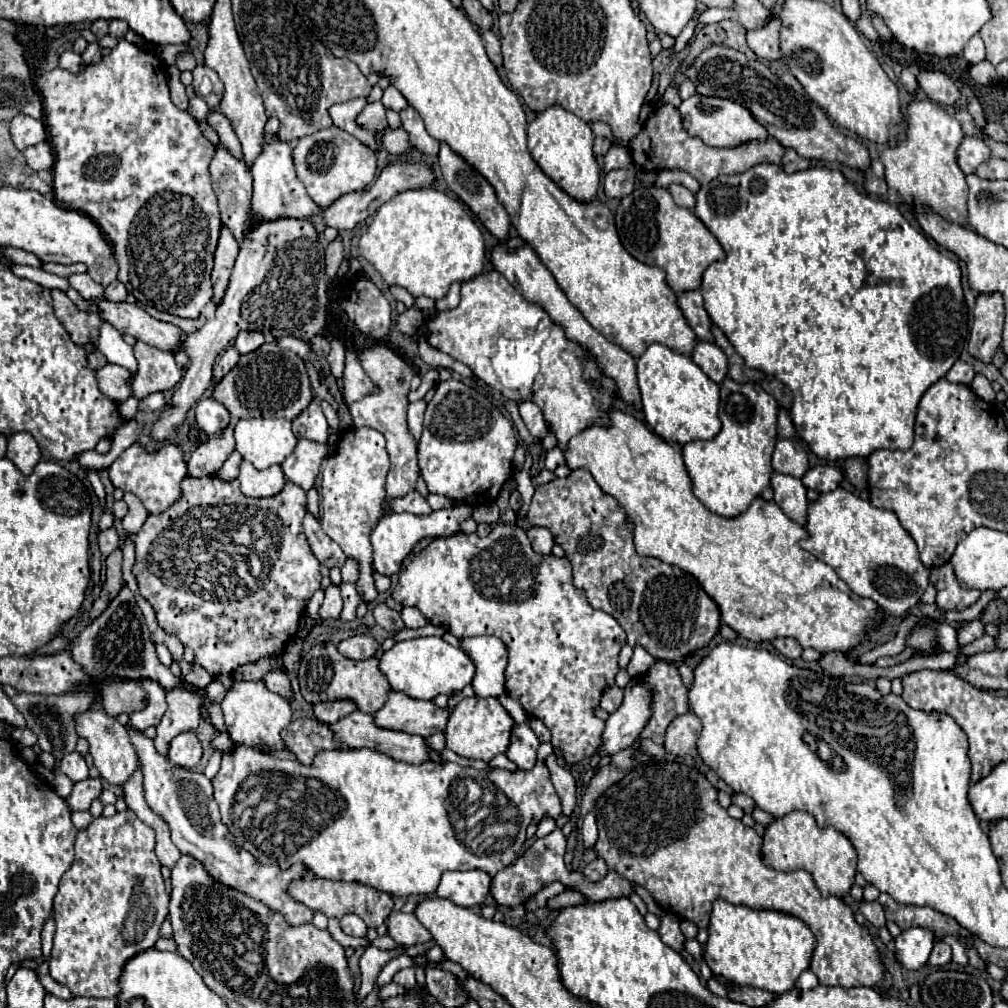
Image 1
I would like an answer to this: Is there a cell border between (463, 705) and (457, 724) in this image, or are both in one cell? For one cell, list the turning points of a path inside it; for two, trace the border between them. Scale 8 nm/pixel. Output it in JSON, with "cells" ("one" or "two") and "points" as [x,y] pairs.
{"cells":"one","points":[[457,715]]}

